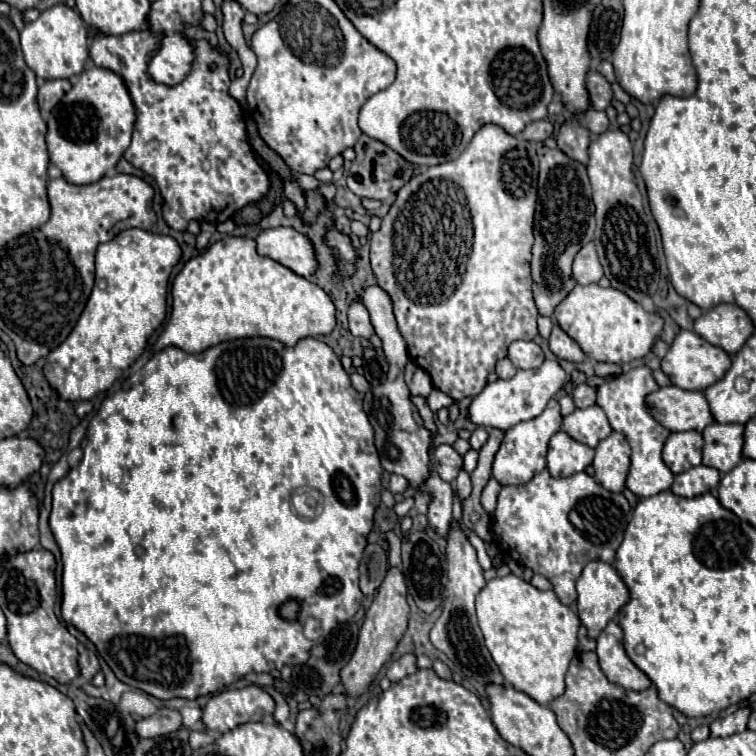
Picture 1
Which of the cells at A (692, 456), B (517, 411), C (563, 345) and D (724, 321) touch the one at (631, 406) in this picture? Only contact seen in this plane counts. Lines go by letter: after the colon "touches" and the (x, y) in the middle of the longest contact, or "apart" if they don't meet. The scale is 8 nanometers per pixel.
A: touches (663, 459)
B: apart
C: apart
D: apart

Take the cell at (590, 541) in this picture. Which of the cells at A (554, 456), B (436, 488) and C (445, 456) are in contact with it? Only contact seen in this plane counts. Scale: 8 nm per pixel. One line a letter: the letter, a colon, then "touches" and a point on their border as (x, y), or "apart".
A: touches (560, 476)
B: apart
C: apart

